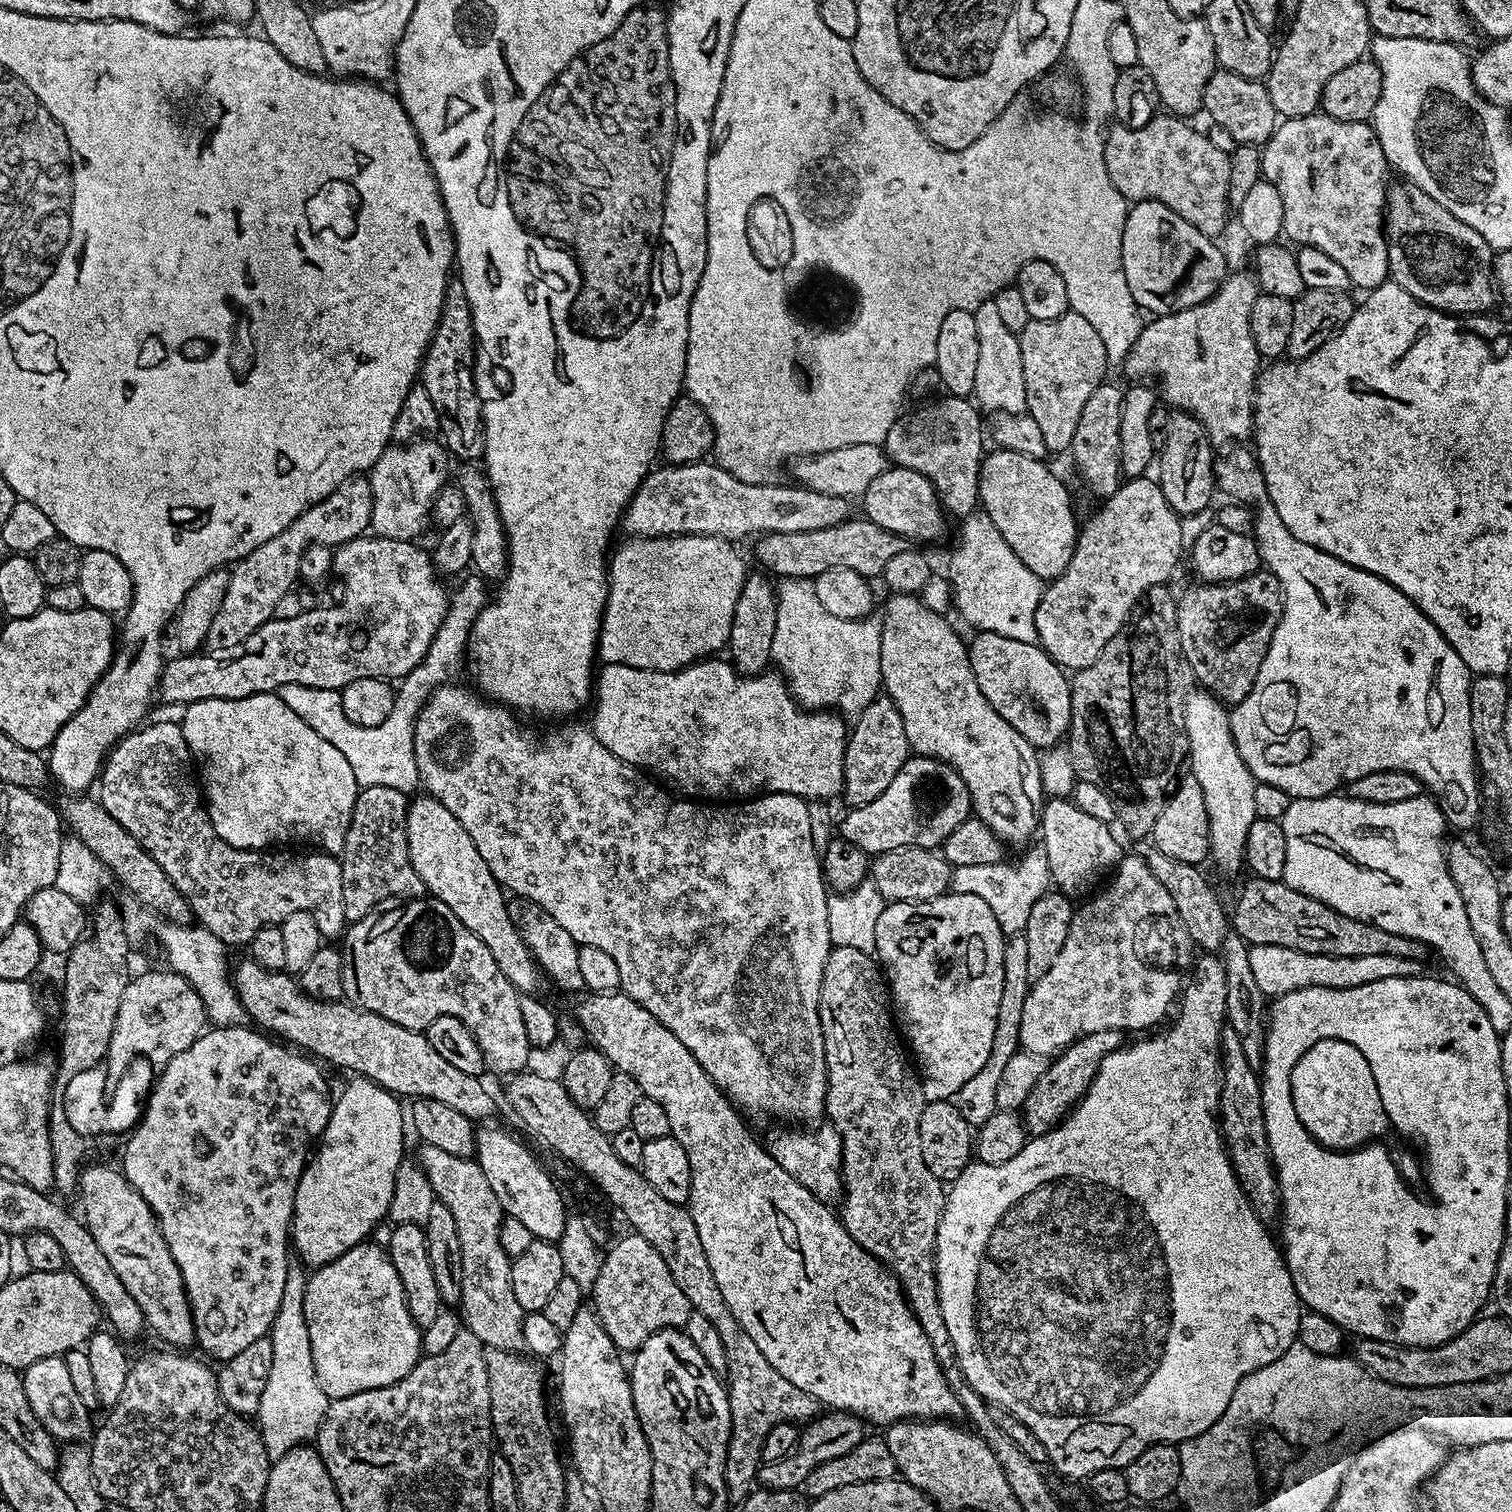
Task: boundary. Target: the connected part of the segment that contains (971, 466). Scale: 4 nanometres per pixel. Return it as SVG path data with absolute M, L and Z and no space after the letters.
M947 394L941 397L933 404L924 404L913 412L905 411L900 415L894 426L890 426L882 447L893 465L918 470L918 474L932 483L949 517L963 518L977 511L980 504L980 466L986 455L986 424L984 420L980 421L981 409L971 399Z

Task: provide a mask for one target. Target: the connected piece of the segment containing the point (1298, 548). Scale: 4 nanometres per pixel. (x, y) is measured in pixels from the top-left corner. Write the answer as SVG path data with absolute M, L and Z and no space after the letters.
M1224 446L1215 453L1212 461L1212 472L1216 475L1216 487L1222 493L1225 492L1229 501L1246 504L1252 509L1251 535L1258 546L1261 565L1267 571L1278 578L1284 595L1284 609L1282 618L1270 638L1270 646L1266 650L1266 658L1262 658L1262 666L1258 670L1258 678L1246 694L1241 704L1235 705L1230 712L1230 723L1232 725L1232 737L1238 746L1238 754L1242 754L1242 762L1252 771L1252 776L1259 783L1278 786L1278 790L1286 790L1286 794L1298 800L1309 800L1310 798L1322 798L1333 795L1337 790L1343 789L1349 780L1362 778L1362 774L1374 774L1374 770L1406 770L1406 774L1414 774L1420 783L1435 800L1440 812L1444 815L1449 829L1457 828L1460 832L1468 832L1475 826L1480 818L1480 792L1482 796L1482 784L1478 779L1476 766L1476 751L1472 745L1470 734L1470 686L1472 676L1462 658L1446 642L1444 635L1406 598L1406 594L1399 592L1390 582L1378 578L1361 568L1350 566L1314 546L1306 546L1306 542L1298 542L1290 530L1278 518L1278 510L1274 510L1274 502L1270 502L1266 490L1266 478L1260 469L1260 463L1256 460L1256 453L1248 446Z

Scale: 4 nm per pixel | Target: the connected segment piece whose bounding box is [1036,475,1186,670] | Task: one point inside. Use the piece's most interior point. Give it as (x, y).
(1132, 543)

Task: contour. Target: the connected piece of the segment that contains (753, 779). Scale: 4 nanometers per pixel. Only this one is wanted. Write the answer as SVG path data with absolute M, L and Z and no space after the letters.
M705 658L678 672L651 672L625 664L604 664L601 672L599 669L598 679L594 684L596 713L593 714L592 720L590 719L590 727L602 742L602 746L606 746L606 750L618 754L618 758L622 758L622 762L633 764L635 768L659 778L684 798L699 798L704 802L712 802L717 798L752 798L757 794L770 792L802 796L809 802L828 800L831 796L839 797L844 791L844 746L850 731L845 717L832 710L801 708L793 698L791 690L788 689L787 680L779 671L765 670L759 676L741 676L727 659L716 659L720 658Z

